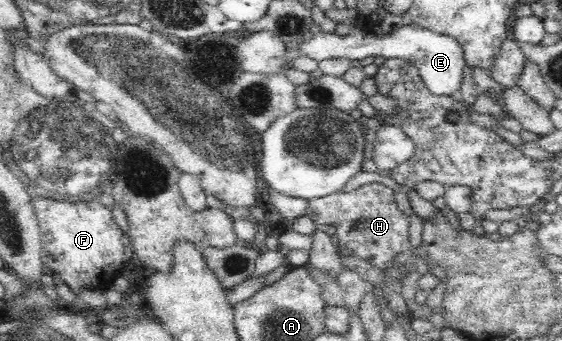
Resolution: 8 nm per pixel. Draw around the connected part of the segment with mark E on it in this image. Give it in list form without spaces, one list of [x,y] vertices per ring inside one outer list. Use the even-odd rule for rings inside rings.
[[[404,26],[399,30],[394,30],[391,34],[378,35],[374,33],[366,33],[359,29],[353,30],[351,34],[347,36],[336,36],[336,34],[320,33],[314,34],[308,37],[308,39],[301,45],[298,51],[291,52],[288,54],[285,60],[285,69],[290,70],[294,68],[294,60],[298,56],[306,56],[311,60],[316,60],[318,63],[338,58],[348,58],[350,61],[358,60],[361,61],[367,57],[378,58],[382,56],[386,59],[404,59],[412,62],[416,68],[418,68],[420,77],[423,78],[425,86],[430,90],[431,94],[435,96],[452,96],[454,92],[460,90],[462,86],[462,74],[467,65],[464,61],[463,50],[460,49],[460,45],[455,41],[454,38],[443,37],[443,34],[436,34],[432,30],[425,30],[418,26]]]

